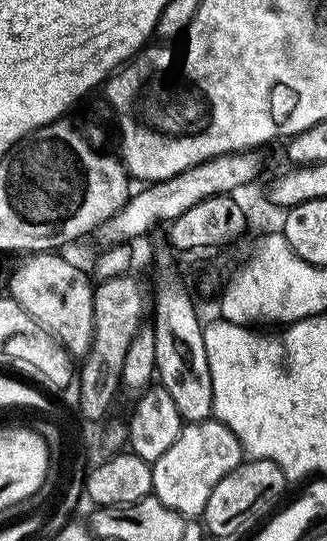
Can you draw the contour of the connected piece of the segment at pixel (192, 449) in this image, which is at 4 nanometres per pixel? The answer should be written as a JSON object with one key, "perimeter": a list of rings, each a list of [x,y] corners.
{"perimeter":[[[207,420],[181,425],[178,440],[174,440],[174,444],[170,444],[170,448],[166,448],[166,452],[162,452],[162,456],[158,456],[158,460],[151,463],[152,494],[158,500],[162,500],[162,504],[166,504],[166,508],[174,508],[174,512],[185,514],[188,518],[196,518],[203,515],[206,500],[210,500],[210,492],[214,492],[214,484],[218,484],[218,480],[222,480],[222,476],[226,476],[234,468],[238,468],[245,458],[246,455],[238,436],[234,436],[234,432],[230,432],[230,428],[226,428],[226,424]]]}

